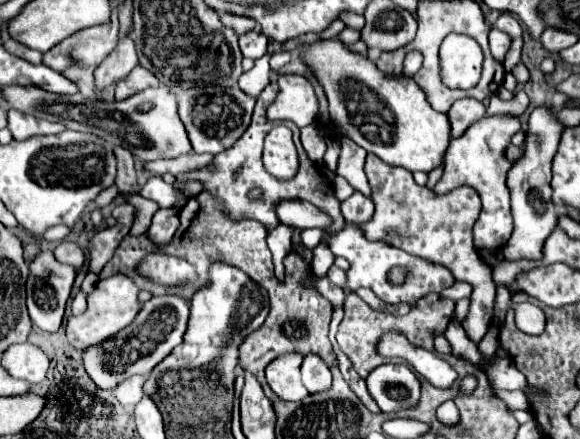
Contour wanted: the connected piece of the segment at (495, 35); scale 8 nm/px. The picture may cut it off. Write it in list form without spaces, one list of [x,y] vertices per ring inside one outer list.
[[[490,32],[490,50],[492,54],[496,54],[496,50],[504,50],[504,54],[500,54],[500,58],[496,60],[504,60],[506,52],[510,50],[510,44],[512,44],[512,36],[510,34],[504,34],[504,32]]]

